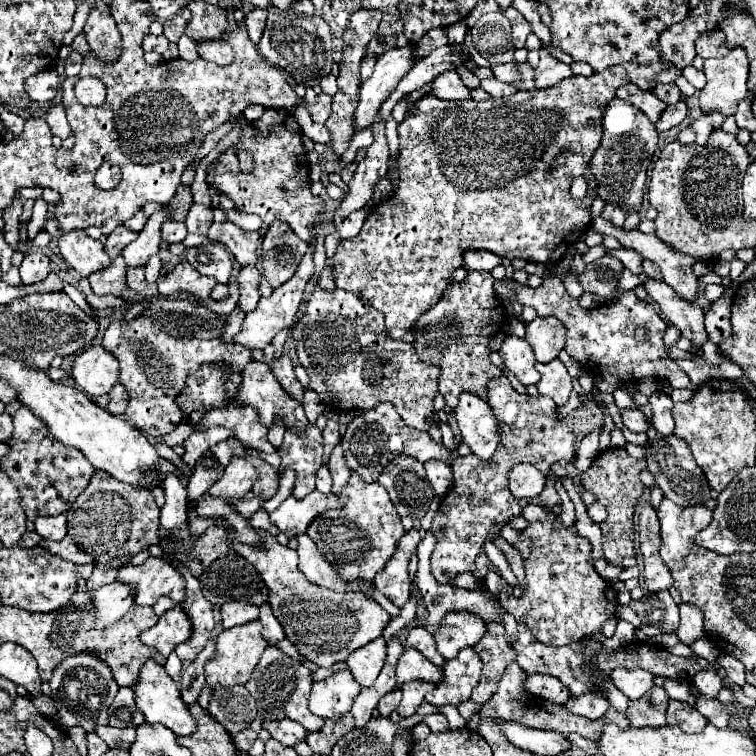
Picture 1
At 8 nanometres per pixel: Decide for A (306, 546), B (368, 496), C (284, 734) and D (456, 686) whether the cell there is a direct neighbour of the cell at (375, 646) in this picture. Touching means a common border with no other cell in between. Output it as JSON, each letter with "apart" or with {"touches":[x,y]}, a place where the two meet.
{"A":"apart","B":"apart","C":"apart","D":"apart"}

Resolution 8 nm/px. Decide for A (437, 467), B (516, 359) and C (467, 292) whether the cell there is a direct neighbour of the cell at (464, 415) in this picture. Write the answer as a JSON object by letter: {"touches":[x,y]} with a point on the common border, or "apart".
{"A":"apart","B":"apart","C":{"touches":[470,392]}}

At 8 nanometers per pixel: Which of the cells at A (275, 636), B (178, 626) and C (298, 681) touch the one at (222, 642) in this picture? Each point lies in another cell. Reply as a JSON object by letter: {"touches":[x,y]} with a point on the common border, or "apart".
{"A":{"touches":[260,632]},"B":"apart","C":{"touches":[255,666]}}

